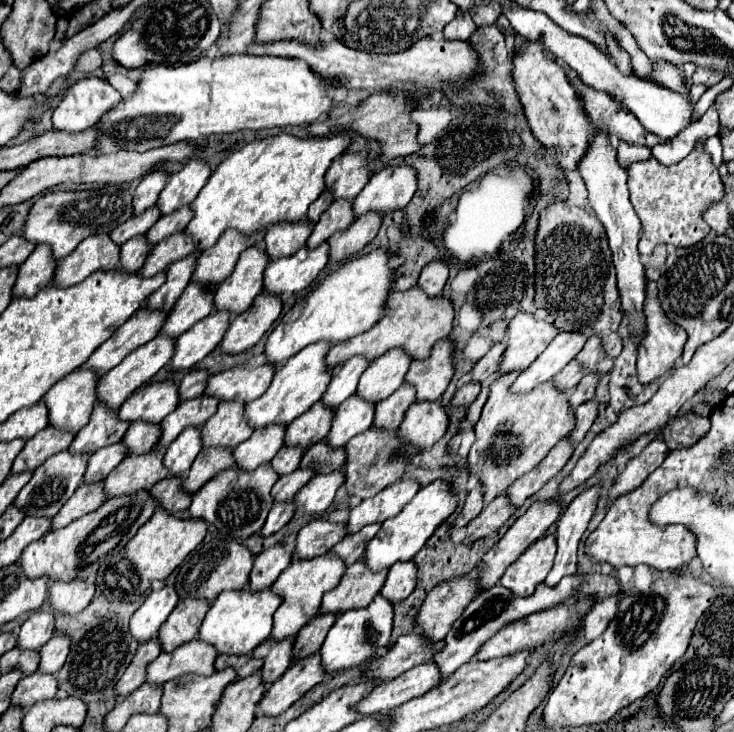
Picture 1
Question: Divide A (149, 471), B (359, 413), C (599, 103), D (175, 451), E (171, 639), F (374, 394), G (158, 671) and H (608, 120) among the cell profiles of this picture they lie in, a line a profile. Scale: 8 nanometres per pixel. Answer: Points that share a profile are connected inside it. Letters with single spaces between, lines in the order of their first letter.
A
B
C H
D
E
F
G

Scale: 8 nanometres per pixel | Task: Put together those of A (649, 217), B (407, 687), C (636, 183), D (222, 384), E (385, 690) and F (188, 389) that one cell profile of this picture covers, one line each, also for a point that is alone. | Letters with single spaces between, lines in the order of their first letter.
A C
B E
D
F

